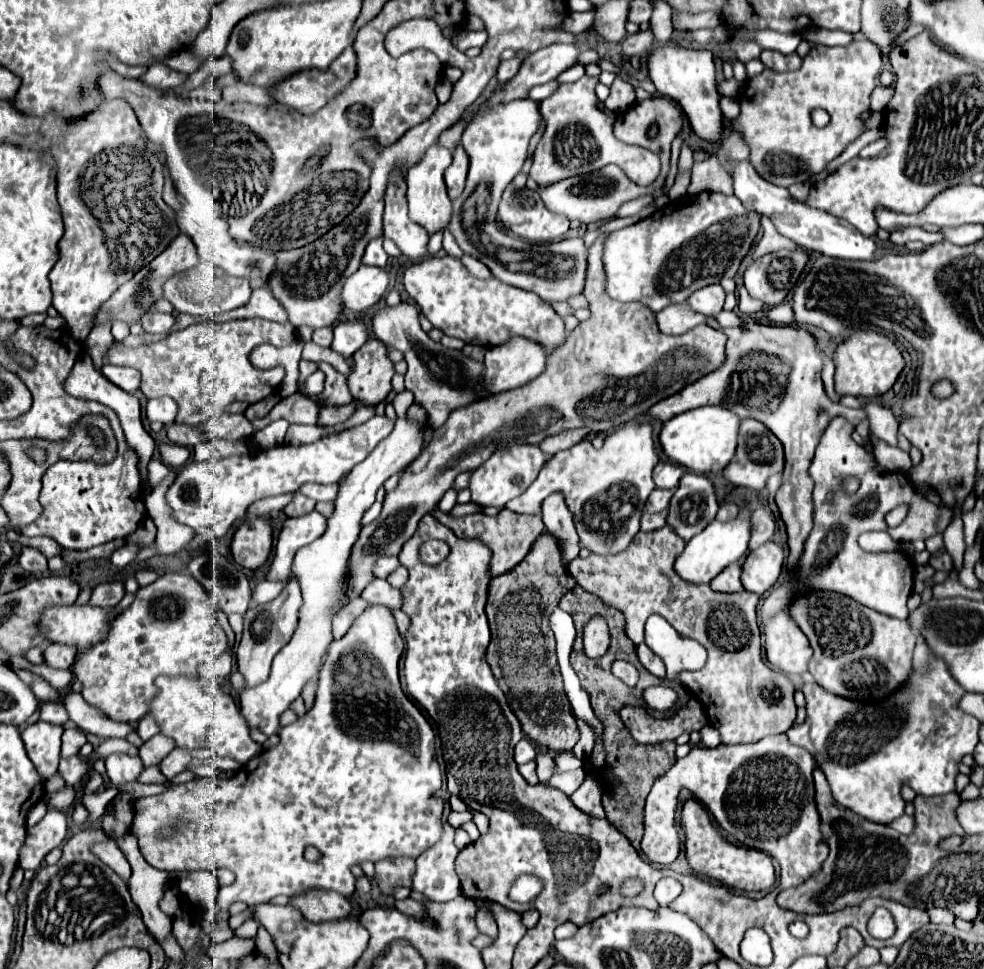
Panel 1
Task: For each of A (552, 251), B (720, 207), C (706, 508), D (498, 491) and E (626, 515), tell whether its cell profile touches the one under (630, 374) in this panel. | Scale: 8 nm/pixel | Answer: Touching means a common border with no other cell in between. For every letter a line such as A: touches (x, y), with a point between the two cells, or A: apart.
A: touches (585, 271)
B: touches (604, 284)
C: apart
D: touches (503, 447)
E: touches (622, 425)

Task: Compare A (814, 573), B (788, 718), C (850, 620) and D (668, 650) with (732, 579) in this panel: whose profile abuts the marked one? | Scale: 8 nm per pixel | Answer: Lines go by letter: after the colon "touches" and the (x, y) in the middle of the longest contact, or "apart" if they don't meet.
A: apart
B: touches (722, 591)
C: apart
D: apart

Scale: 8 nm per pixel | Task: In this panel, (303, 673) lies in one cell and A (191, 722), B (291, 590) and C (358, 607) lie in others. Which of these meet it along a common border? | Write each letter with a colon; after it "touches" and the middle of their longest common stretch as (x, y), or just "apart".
A: touches (243, 714)
B: touches (289, 638)
C: touches (336, 615)

